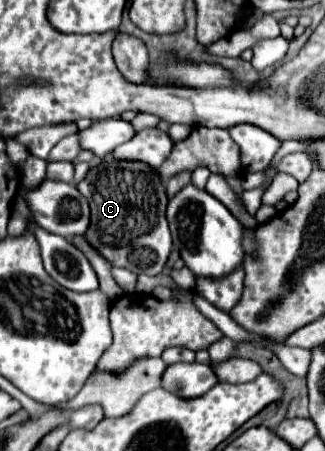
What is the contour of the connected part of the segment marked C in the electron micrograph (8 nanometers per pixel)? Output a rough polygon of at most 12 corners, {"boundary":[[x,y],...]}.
{"boundary":[[106,161],[78,191],[110,265],[164,269],[168,197],[154,169]]}

